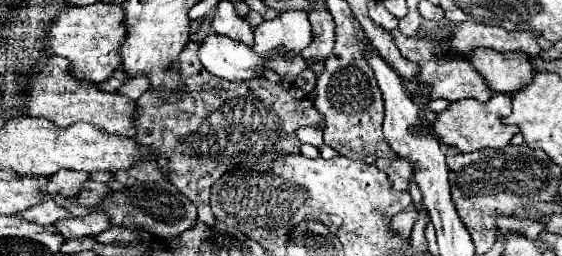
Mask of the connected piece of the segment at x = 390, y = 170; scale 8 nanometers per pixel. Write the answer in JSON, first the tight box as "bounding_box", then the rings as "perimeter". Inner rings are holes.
{"bounding_box":[374,158,412,190],"perimeter":[[[378,158],[374,164],[390,178],[390,182],[396,190],[408,190],[408,180],[412,176],[412,164],[408,164],[408,160],[400,160],[400,158],[382,160],[382,158]]]}

